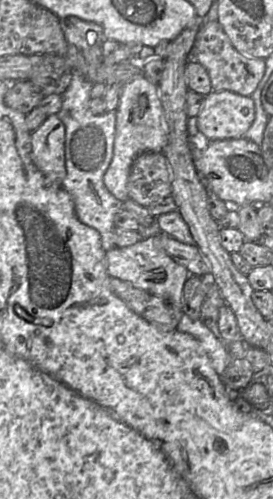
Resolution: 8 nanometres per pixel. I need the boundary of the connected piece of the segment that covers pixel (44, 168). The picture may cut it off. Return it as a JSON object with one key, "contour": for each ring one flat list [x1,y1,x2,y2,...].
{"contour":[[57,114,50,115,31,133,31,157,36,168,50,181,62,184,66,176,65,125]]}

